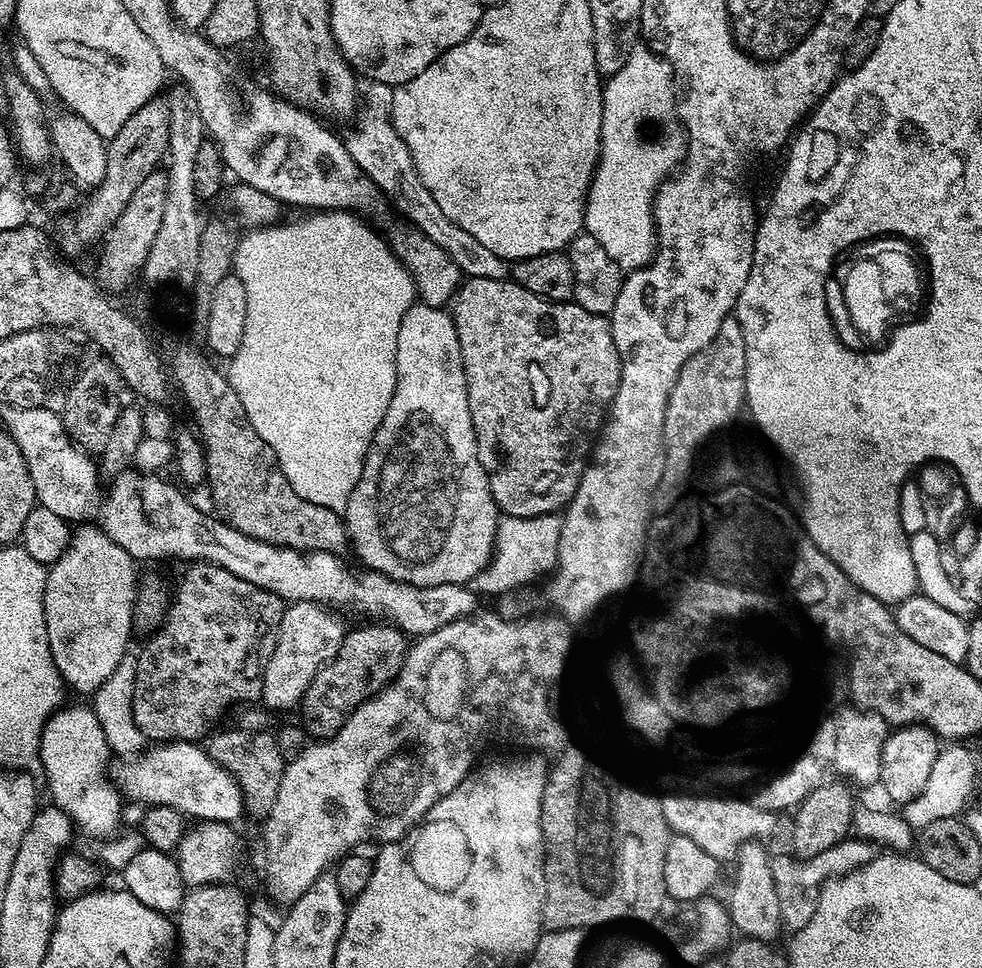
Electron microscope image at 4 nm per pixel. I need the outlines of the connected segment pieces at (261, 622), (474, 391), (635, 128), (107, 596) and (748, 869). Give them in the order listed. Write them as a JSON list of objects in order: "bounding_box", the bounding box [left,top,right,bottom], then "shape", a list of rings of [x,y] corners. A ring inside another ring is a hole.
[{"bounding_box":[132,562,285,742],"shape":[[[196,562],[184,576],[184,581],[180,584],[180,590],[175,592],[174,601],[171,603],[168,615],[162,627],[154,635],[151,635],[148,645],[144,648],[144,653],[138,656],[136,666],[136,681],[134,682],[134,694],[132,695],[132,717],[140,731],[154,742],[175,742],[177,740],[187,740],[189,742],[199,741],[199,736],[204,736],[208,732],[208,727],[231,706],[235,700],[240,700],[248,691],[253,691],[254,684],[248,681],[248,655],[252,652],[252,644],[256,644],[273,626],[279,625],[281,616],[284,615],[285,605],[274,593],[252,585],[244,581],[242,577],[236,577],[219,565],[209,562]]]},{"bounding_box":[450,276,622,517],"shape":[[[473,276],[467,277],[457,288],[450,315],[456,327],[456,342],[460,348],[460,365],[464,368],[464,386],[468,395],[470,422],[474,430],[478,462],[485,474],[488,475],[488,488],[492,491],[492,497],[496,499],[497,509],[505,516],[520,517],[545,516],[563,509],[576,493],[576,487],[585,470],[586,461],[593,451],[594,441],[605,423],[606,409],[611,405],[620,381],[622,353],[612,337],[612,325],[609,317],[590,314],[590,310],[582,310],[582,306],[578,306],[574,302],[547,300],[538,294],[530,294],[530,290],[526,290],[511,278],[495,280],[494,278],[474,278]]]},{"bounding_box":[584,47,686,270],"shape":[[[636,47],[627,49],[619,70],[607,77],[602,88],[604,117],[600,131],[600,158],[592,173],[592,187],[588,189],[588,203],[584,206],[584,228],[606,246],[606,254],[610,254],[622,270],[642,268],[653,259],[652,198],[665,177],[683,161],[686,151],[686,133],[674,111],[672,68],[663,55],[655,56],[648,48]]]},{"bounding_box":[44,522,138,694],"shape":[[[88,522],[71,533],[68,547],[47,569],[48,581],[44,584],[44,621],[48,631],[48,649],[52,651],[52,660],[60,671],[63,683],[69,689],[95,694],[114,674],[114,670],[125,659],[128,639],[134,633],[132,610],[136,607],[136,589],[138,587],[137,565],[130,554],[118,546],[95,523]]]},{"bounding_box":[726,842,780,941],"shape":[[[748,842],[740,849],[736,864],[736,881],[732,884],[732,893],[726,899],[726,907],[733,925],[741,928],[753,940],[779,941],[780,890],[777,873],[772,873],[772,864],[768,861],[768,852],[763,843]]]}]

